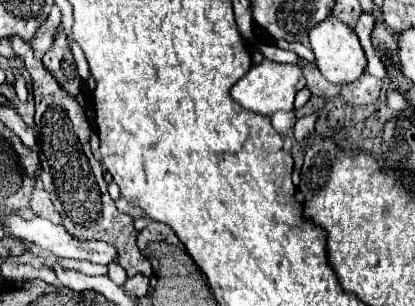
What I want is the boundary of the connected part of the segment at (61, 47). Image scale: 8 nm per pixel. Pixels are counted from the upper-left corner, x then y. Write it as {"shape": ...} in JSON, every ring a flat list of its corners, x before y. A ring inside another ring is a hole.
{"shape":[[57,27,53,47,43,55,43,65,45,65,47,71,53,73,53,77,61,83,61,87,65,91,69,91,71,95,79,93,81,77,77,73,77,65,73,61,69,41,67,41,63,27]]}

